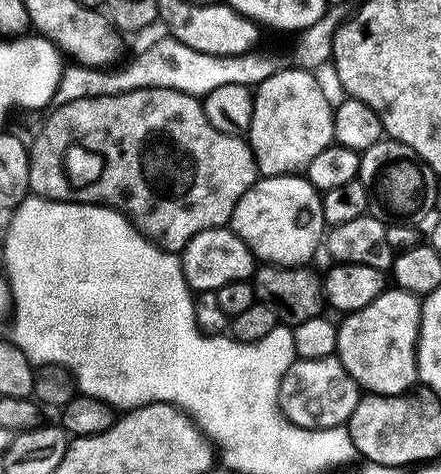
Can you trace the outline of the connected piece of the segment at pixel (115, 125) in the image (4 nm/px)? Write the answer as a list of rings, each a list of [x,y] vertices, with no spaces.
[[[143,87],[137,91],[131,91],[130,93],[118,93],[117,95],[103,95],[102,97],[82,97],[78,101],[70,101],[66,105],[56,107],[53,110],[53,115],[49,117],[48,124],[41,129],[36,135],[36,140],[31,140],[30,150],[28,152],[28,160],[30,161],[30,191],[31,194],[40,195],[43,199],[57,199],[63,203],[95,203],[102,207],[111,207],[114,211],[119,211],[120,214],[128,218],[128,222],[136,228],[140,234],[157,247],[161,247],[163,251],[171,251],[173,253],[183,252],[184,246],[198,233],[202,233],[206,229],[214,229],[215,227],[228,227],[232,221],[232,214],[234,213],[234,205],[238,205],[240,198],[251,189],[258,178],[258,172],[256,169],[256,158],[252,152],[252,148],[248,146],[247,142],[239,135],[231,135],[230,133],[222,133],[218,129],[214,129],[214,125],[210,125],[210,121],[206,121],[206,113],[204,112],[203,102],[197,96],[187,95],[181,91],[175,91],[172,87]]]

